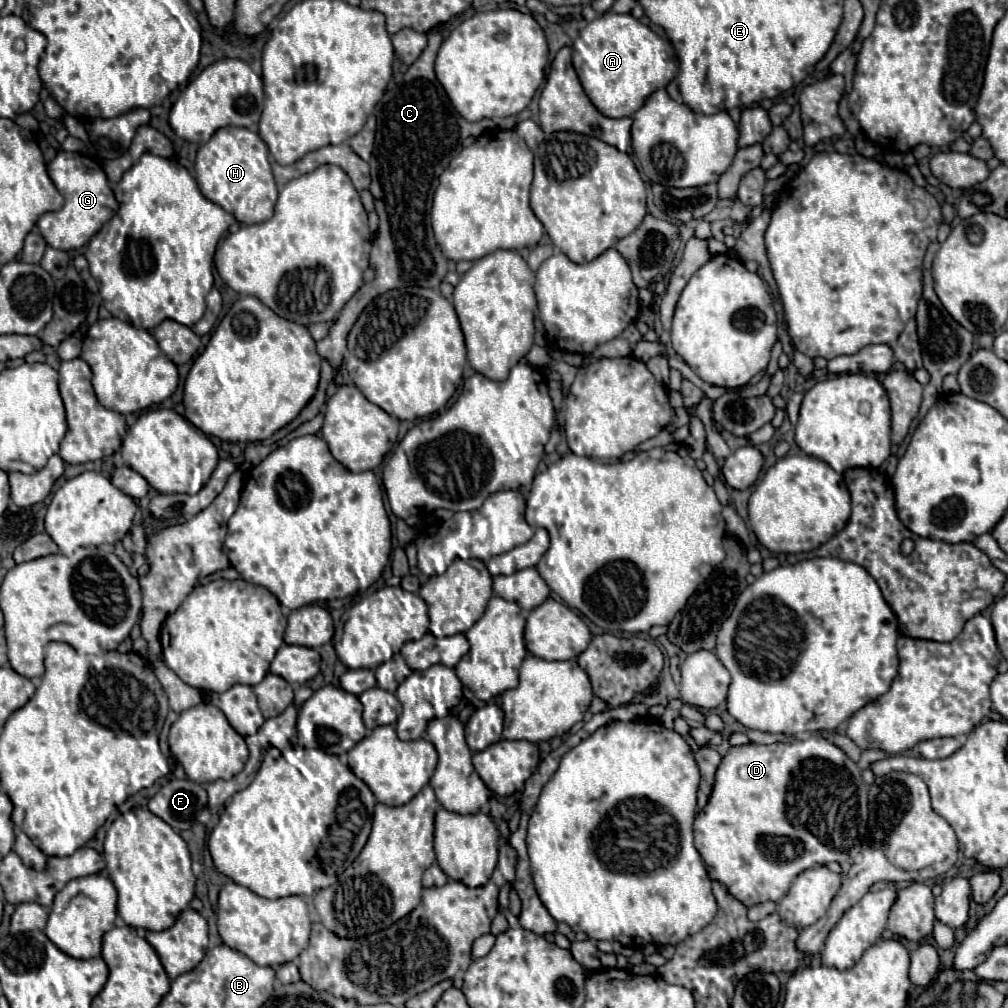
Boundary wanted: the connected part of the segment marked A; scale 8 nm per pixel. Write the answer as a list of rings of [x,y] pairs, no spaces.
[[[606,12],[588,22],[579,35],[574,44],[579,53],[574,58],[574,69],[592,104],[608,118],[632,116],[654,90],[666,88],[678,72],[672,44],[632,14]]]

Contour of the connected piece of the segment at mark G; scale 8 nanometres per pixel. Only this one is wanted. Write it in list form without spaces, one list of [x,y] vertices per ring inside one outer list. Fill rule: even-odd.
[[[60,150],[54,160],[48,162],[48,174],[64,196],[64,206],[58,212],[46,212],[38,220],[38,230],[44,240],[56,250],[78,250],[82,248],[118,210],[118,202],[112,194],[108,178],[100,164],[78,154]]]

